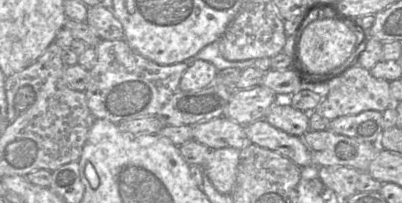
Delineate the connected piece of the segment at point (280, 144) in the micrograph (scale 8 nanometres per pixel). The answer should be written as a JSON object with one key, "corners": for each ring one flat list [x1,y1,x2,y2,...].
{"corners":[[265,119,245,126,245,131,249,143,277,152,300,168,313,166,311,155,300,137,272,126]]}

